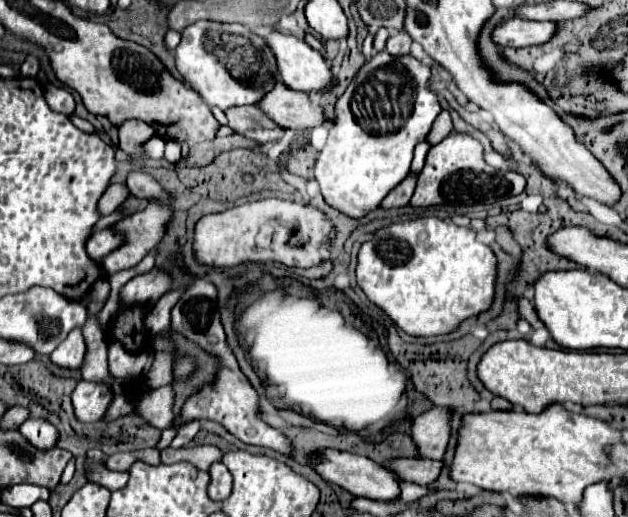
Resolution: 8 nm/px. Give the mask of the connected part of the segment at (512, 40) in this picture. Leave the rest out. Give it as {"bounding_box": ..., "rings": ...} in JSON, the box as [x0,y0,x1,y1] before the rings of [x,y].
{"bounding_box":[494,17,558,47],"rings":[[[514,17],[494,29],[494,41],[502,47],[532,47],[544,45],[558,31],[558,25],[552,21],[528,21]]]}

